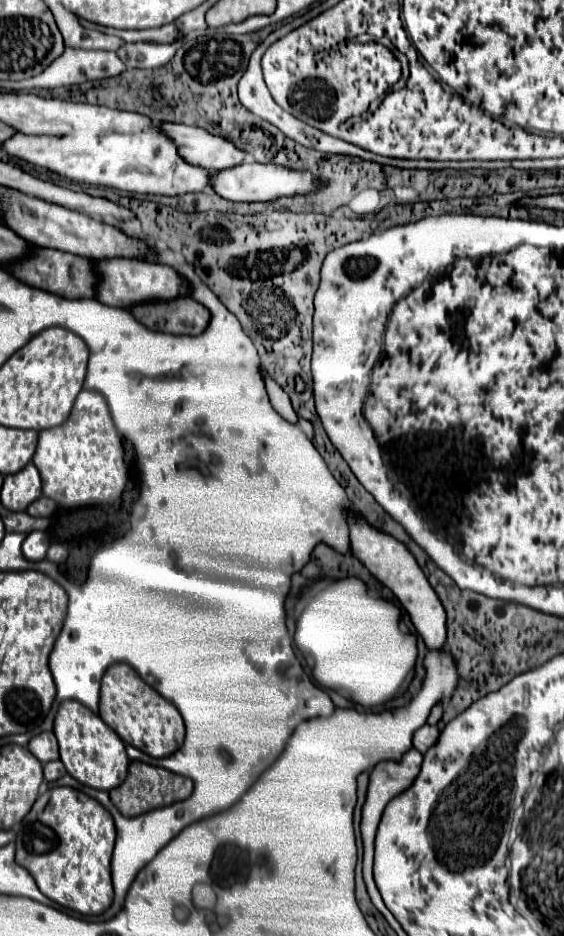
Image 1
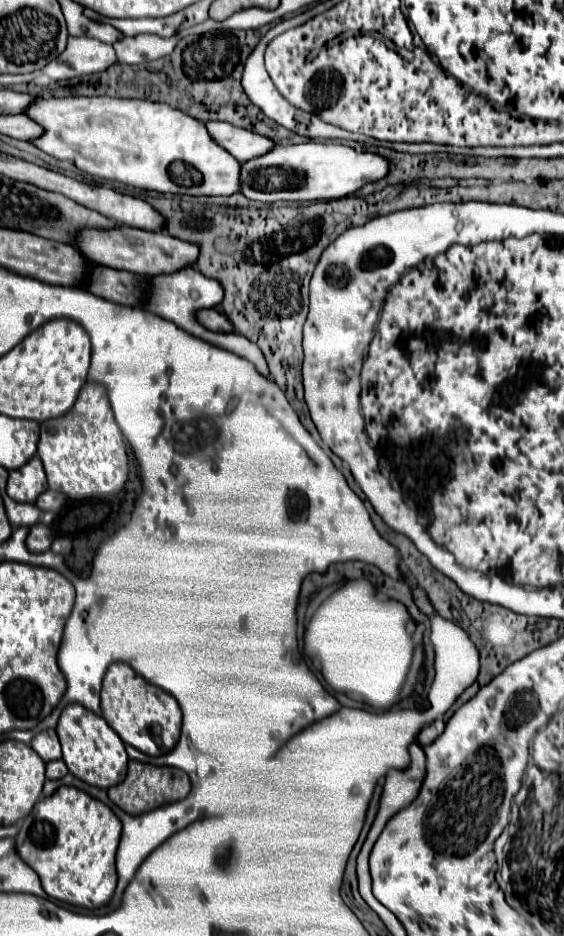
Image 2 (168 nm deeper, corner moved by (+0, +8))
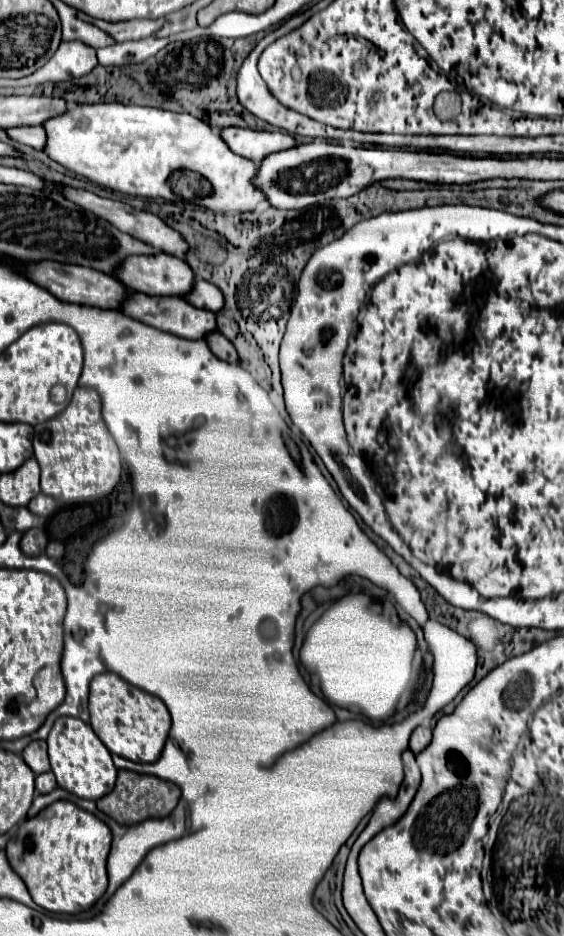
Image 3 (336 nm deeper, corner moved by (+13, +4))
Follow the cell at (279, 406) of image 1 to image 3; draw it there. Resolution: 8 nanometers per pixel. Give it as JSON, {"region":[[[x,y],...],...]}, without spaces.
{"region":[[[196,279],[196,283],[192,285],[190,293],[184,295],[184,299],[191,304],[201,305],[214,313],[218,312],[224,306],[222,293],[218,291],[218,287],[214,287],[212,283],[206,283],[204,279]]]}

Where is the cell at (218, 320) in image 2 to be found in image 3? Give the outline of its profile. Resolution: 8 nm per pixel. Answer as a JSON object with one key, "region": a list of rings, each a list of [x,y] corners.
{"region":[[[218,331],[208,333],[208,335],[206,335],[206,343],[208,343],[208,347],[214,351],[214,355],[218,355],[220,359],[230,361],[230,363],[234,363],[234,361],[238,359],[234,345],[232,345],[222,333],[218,333]]]}

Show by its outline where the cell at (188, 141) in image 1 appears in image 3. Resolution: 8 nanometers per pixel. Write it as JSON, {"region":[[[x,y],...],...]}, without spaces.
{"region":[[[224,127],[220,131],[220,137],[230,147],[230,151],[254,163],[260,163],[266,155],[274,151],[282,151],[286,147],[296,145],[296,141],[286,133],[252,131],[252,129],[240,129],[240,127]]]}

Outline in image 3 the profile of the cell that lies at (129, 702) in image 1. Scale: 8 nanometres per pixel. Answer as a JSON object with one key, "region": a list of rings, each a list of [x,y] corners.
{"region":[[[100,673],[90,683],[88,709],[94,733],[112,753],[140,763],[154,763],[160,757],[170,729],[170,713],[158,697],[128,685],[116,673]]]}

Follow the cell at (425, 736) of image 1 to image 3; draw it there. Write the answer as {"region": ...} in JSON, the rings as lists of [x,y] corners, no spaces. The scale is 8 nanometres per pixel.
{"region":[[[420,725],[410,737],[410,749],[414,753],[420,753],[430,743],[430,739],[432,739],[432,727],[430,725]]]}

